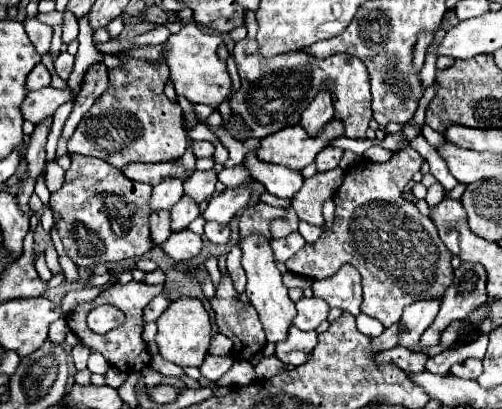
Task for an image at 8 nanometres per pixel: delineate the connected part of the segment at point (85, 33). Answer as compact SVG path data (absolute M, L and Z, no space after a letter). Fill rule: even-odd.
M79 18L79 48L75 56L73 71L67 81L68 86L78 92L89 66L103 62L103 58L105 54L97 50L97 46L93 44L93 30L87 24L87 18Z

